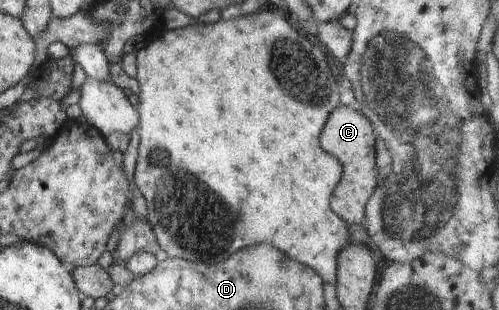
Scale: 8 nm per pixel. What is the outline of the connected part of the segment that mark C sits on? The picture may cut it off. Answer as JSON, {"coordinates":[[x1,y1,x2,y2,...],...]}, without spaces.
{"coordinates":[[344,105,336,106,332,115,328,117,324,129,322,129,322,135,320,135,322,149,326,153,334,155,344,167,344,177,330,199,330,207,348,225,352,223,358,225,364,221,365,205,378,183,375,139,374,126,368,117,361,110,355,110,351,106]]}

